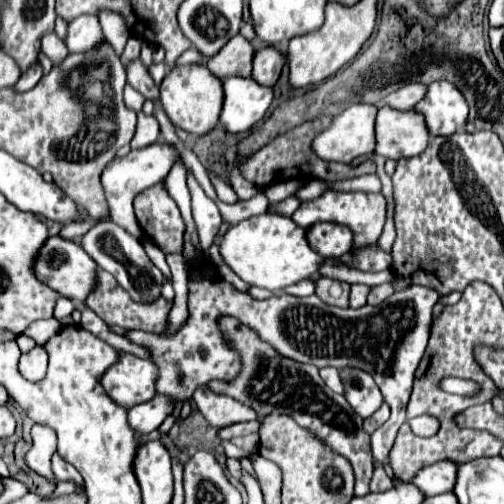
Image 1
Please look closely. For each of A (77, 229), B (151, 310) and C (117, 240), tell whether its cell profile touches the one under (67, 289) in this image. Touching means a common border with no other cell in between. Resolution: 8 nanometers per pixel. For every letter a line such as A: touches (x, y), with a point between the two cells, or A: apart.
A: touches (67, 239)
B: touches (94, 284)
C: touches (87, 253)

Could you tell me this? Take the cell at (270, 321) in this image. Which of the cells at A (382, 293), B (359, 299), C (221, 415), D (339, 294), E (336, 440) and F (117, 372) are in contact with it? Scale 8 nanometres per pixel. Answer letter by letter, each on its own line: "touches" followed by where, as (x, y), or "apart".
A: touches (381, 302)
B: touches (358, 307)
C: touches (197, 386)
D: touches (328, 303)
E: touches (259, 339)
F: touches (158, 374)

